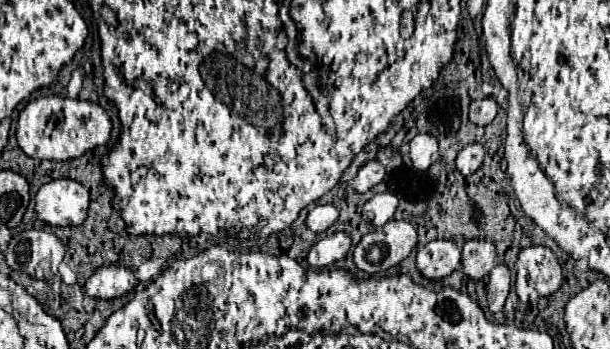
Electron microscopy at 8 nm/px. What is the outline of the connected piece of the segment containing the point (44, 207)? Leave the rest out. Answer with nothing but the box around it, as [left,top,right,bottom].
[34,179,90,227]

